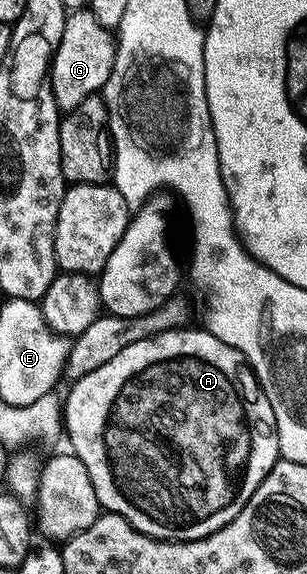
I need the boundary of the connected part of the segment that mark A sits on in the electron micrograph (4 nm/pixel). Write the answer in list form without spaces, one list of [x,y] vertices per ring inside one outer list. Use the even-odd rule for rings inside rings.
[[[180,327],[170,329],[164,333],[153,335],[149,339],[141,339],[137,343],[129,343],[125,351],[113,355],[109,363],[101,363],[95,371],[89,371],[89,375],[74,382],[65,393],[65,404],[61,409],[61,421],[65,426],[65,437],[71,440],[70,452],[74,453],[81,463],[85,463],[85,471],[89,471],[89,479],[93,483],[93,491],[97,491],[97,499],[100,506],[106,512],[116,513],[125,518],[138,533],[144,533],[155,537],[159,541],[196,541],[207,537],[213,531],[225,527],[249,503],[253,491],[265,479],[265,475],[279,456],[279,436],[275,426],[273,407],[260,387],[255,372],[244,361],[241,351],[237,351],[229,343],[217,339],[217,335],[207,332],[206,328],[191,329],[192,327]]]

